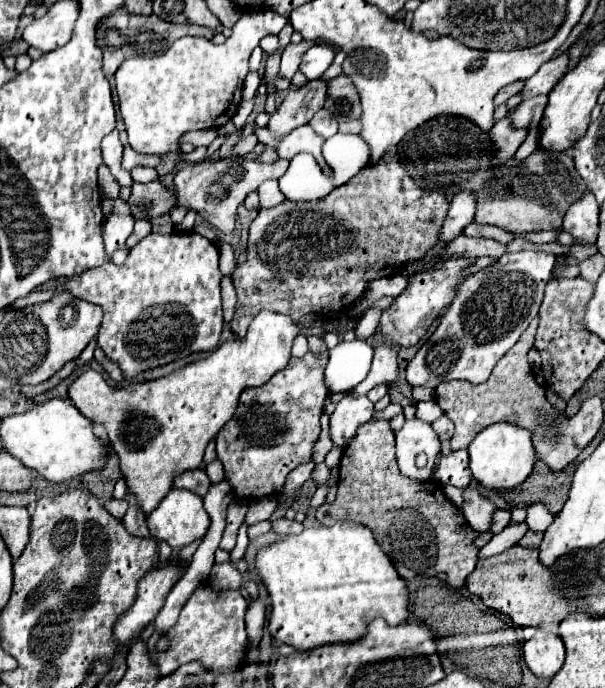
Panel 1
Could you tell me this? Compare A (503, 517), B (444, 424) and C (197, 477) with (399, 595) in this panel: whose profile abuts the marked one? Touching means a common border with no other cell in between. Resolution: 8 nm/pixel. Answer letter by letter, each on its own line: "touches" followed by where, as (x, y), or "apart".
A: apart
B: apart
C: apart

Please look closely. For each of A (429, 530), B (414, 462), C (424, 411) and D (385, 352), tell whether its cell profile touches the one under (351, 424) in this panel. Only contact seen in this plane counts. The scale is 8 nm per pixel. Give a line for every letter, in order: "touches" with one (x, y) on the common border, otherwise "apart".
A: touches (355, 433)
B: apart
C: apart
D: touches (357, 395)

